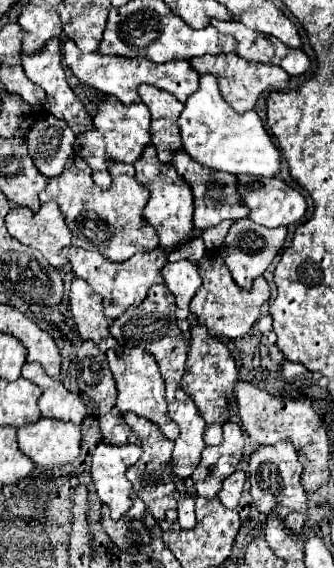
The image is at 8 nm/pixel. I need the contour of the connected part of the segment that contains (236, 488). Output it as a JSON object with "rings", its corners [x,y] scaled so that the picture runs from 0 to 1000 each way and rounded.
{"rings":[[[701,831],[695,838],[683,838],[677,845],[671,845],[671,856],[665,856],[665,870],[653,873],[683,894],[707,894],[713,891],[713,880],[719,880],[719,873],[725,873],[725,859],[731,859],[731,845],[737,845],[737,838],[731,838],[731,831]]]}

